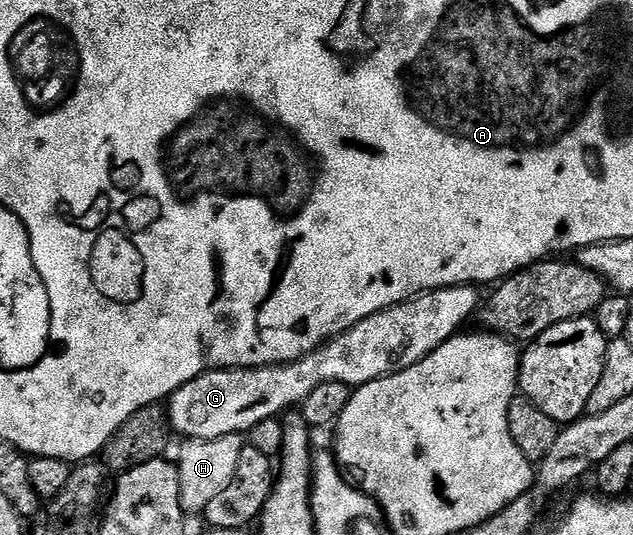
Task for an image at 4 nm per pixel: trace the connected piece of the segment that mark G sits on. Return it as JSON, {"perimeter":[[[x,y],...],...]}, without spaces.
{"perimeter":[[[458,284],[457,286],[449,286],[448,288],[438,288],[432,292],[422,292],[420,296],[414,296],[412,300],[401,302],[392,308],[381,310],[377,314],[369,314],[369,318],[365,318],[361,322],[357,322],[357,326],[353,326],[349,330],[345,330],[340,336],[334,336],[327,343],[321,345],[317,351],[311,352],[307,356],[303,356],[300,360],[294,360],[292,364],[284,364],[282,366],[265,366],[264,368],[216,368],[203,372],[197,378],[193,378],[193,382],[185,382],[185,386],[181,386],[176,392],[166,401],[165,407],[167,410],[167,419],[171,421],[171,427],[176,433],[180,432],[180,437],[189,440],[212,440],[213,438],[221,438],[222,436],[238,436],[247,434],[250,428],[255,428],[258,424],[263,424],[266,420],[271,420],[274,416],[282,417],[288,410],[294,406],[302,405],[305,398],[309,398],[309,394],[313,394],[313,390],[317,390],[317,386],[325,386],[325,382],[341,382],[342,384],[350,384],[358,386],[368,384],[377,378],[385,378],[391,376],[395,372],[401,370],[409,370],[409,366],[413,366],[417,362],[421,362],[429,354],[433,354],[433,350],[437,350],[446,340],[450,340],[452,336],[460,331],[459,328],[471,315],[478,313],[481,308],[480,289],[470,284]]]}

